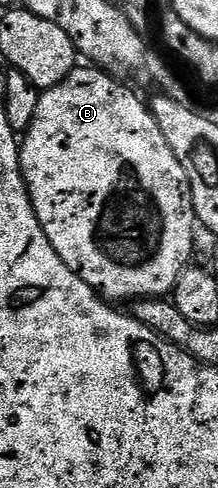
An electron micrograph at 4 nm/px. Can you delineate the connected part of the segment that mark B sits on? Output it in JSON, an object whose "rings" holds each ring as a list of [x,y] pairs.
{"rings":[[[76,67],[64,81],[57,83],[57,87],[40,92],[35,118],[22,138],[19,162],[27,184],[26,188],[35,207],[35,214],[45,235],[49,235],[49,243],[53,243],[57,255],[61,255],[61,259],[82,281],[94,287],[96,293],[115,303],[120,303],[119,301],[134,303],[144,297],[167,297],[174,294],[179,276],[192,264],[191,256],[195,253],[197,218],[187,172],[185,167],[181,167],[177,155],[173,155],[165,135],[161,135],[161,127],[145,101],[143,105],[142,99],[133,90],[126,89],[122,85],[124,82],[116,79],[112,74],[98,67],[87,68],[91,69]]]}

